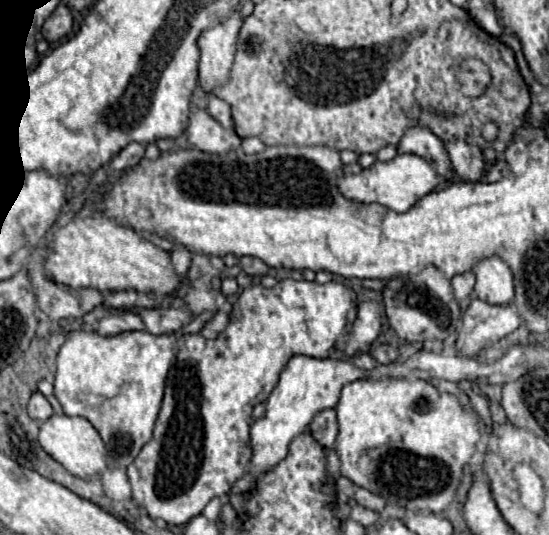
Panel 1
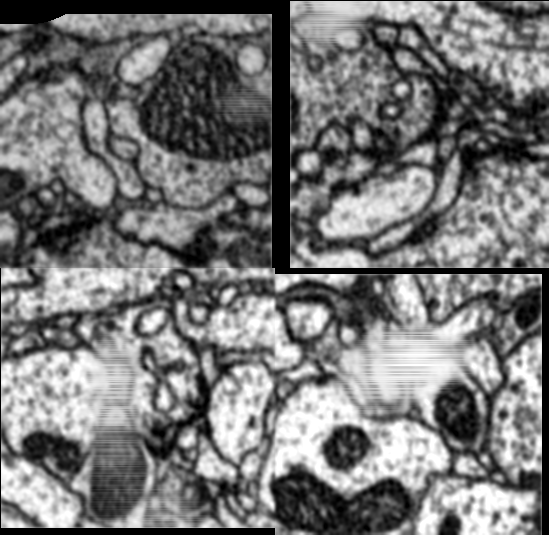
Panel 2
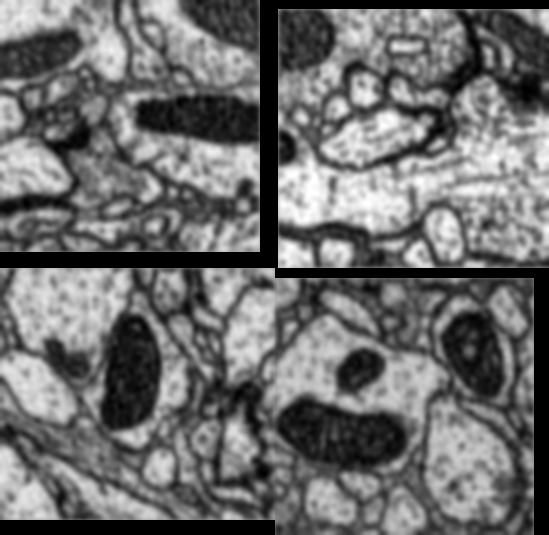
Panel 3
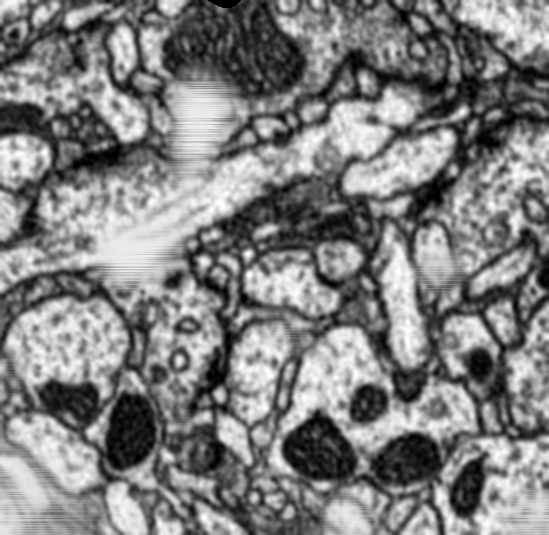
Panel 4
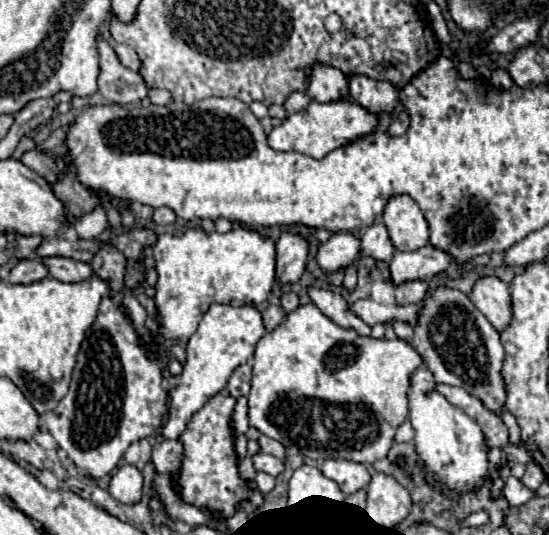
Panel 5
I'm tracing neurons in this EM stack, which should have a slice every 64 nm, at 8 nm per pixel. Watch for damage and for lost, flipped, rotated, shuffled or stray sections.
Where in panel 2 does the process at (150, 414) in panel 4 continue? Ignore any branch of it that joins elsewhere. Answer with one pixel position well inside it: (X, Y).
(117, 478)

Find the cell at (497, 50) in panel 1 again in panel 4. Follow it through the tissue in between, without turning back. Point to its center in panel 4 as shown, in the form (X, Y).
(233, 44)

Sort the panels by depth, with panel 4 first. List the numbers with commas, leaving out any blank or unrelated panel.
4, 2, 3, 5, 1

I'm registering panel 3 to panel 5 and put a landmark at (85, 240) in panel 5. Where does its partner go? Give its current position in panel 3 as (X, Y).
(108, 220)

